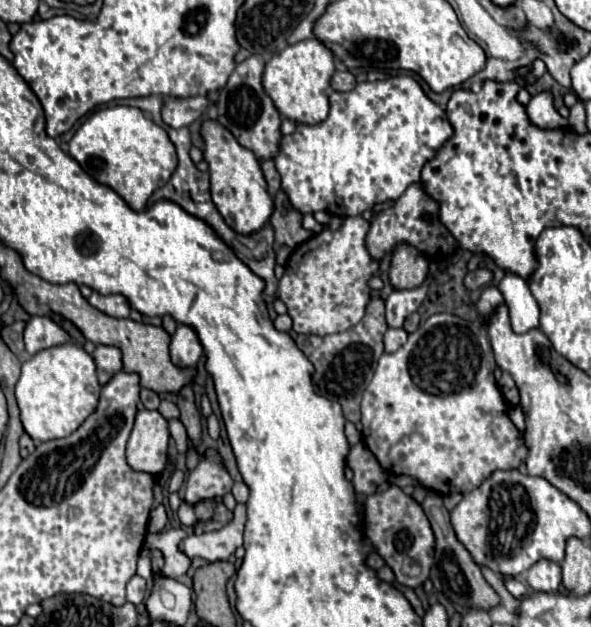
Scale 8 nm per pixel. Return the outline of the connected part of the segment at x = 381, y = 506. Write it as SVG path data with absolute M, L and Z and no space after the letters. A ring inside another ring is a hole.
M391 485L383 493L373 493L365 499L365 535L367 539L375 545L377 553L387 561L387 565L393 569L397 581L403 587L419 587L423 581L429 577L429 569L433 563L433 553L435 553L435 535L431 531L429 519L421 505L405 495L397 485ZM395 535L397 535L397 545L395 545ZM417 563L421 567L421 573L417 577L405 575L405 565Z

